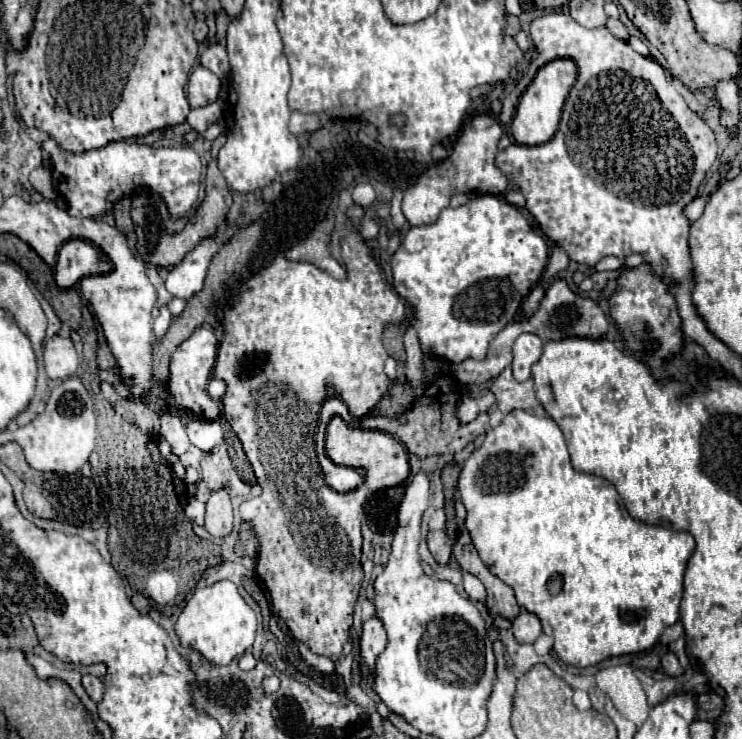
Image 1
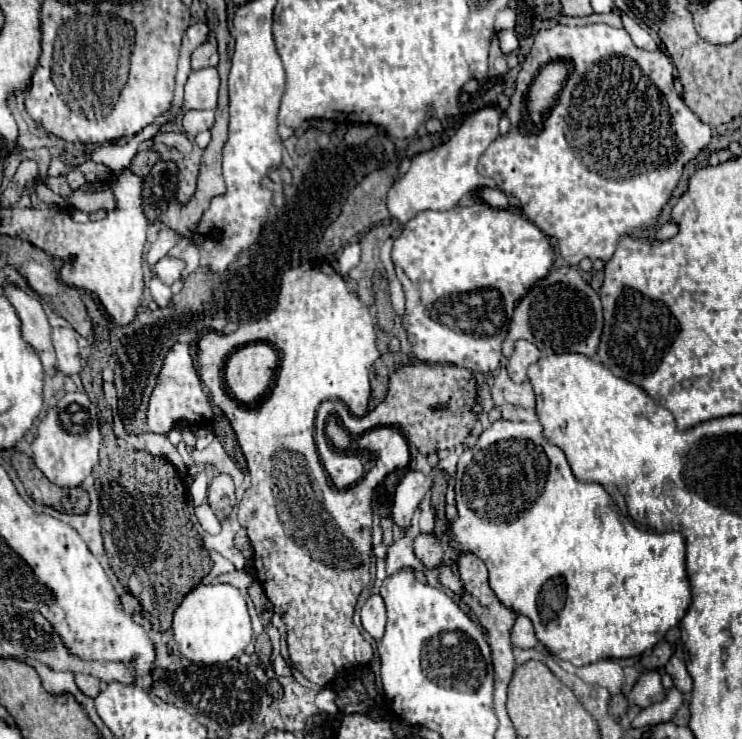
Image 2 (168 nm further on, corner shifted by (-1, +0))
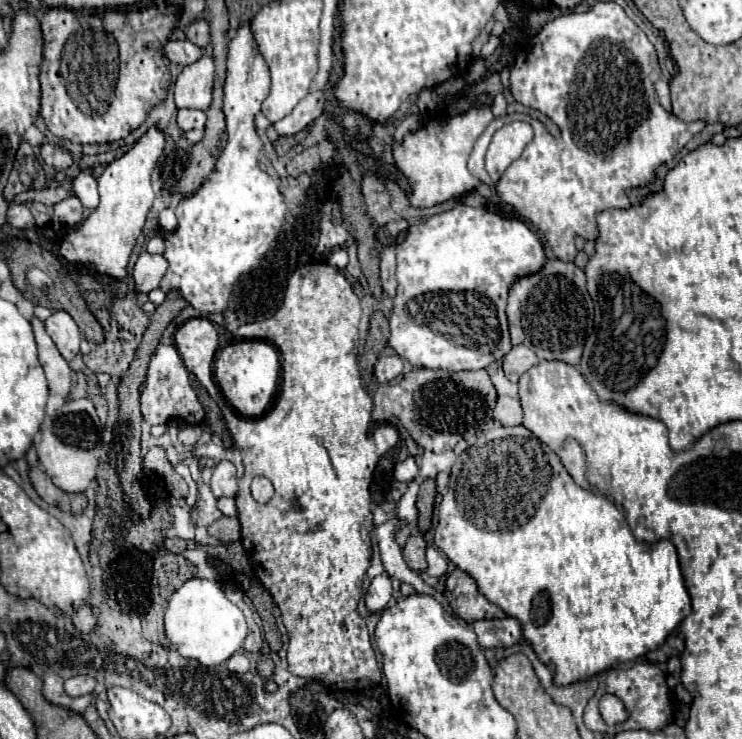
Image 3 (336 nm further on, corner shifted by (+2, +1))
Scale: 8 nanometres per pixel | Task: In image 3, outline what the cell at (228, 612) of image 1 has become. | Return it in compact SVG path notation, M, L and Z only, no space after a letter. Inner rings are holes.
M189 578L171 598L165 612L165 634L171 646L185 658L197 660L203 666L219 666L221 662L229 660L235 652L243 648L243 640L247 636L247 622L239 606L235 606L221 590L219 582L211 582L205 578Z

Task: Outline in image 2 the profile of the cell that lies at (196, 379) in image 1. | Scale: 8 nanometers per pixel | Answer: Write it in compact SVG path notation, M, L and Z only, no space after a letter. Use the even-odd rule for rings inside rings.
M176 343L168 351L148 405L148 429L152 433L168 433L178 421L190 421L194 425L210 425L212 421L212 405L200 383L194 343Z

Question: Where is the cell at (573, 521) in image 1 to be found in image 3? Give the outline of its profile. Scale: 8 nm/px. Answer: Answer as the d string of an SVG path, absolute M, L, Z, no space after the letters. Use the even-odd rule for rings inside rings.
M493 426L487 430L473 446L469 446L455 462L451 470L451 482L449 490L441 500L439 506L439 524L435 528L435 546L441 548L447 558L465 570L477 584L477 590L493 604L497 604L507 616L517 618L521 622L523 638L533 646L537 658L543 664L551 664L555 670L555 682L559 686L567 686L567 682L579 682L579 678L591 678L597 676L603 670L609 670L617 666L619 662L635 660L655 648L659 648L665 638L679 626L679 622L691 614L691 600L685 590L685 582L679 570L677 550L669 540L659 540L653 544L639 544L629 526L625 516L615 508L613 502L609 502L605 496L597 496L591 490L583 490L573 482L573 478L563 468L559 456L549 450L537 436L533 436L525 426Z

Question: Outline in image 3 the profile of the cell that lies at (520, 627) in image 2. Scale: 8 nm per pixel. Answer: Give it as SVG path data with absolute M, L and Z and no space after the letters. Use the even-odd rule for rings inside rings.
M515 618L479 620L471 624L481 648L507 648L523 640L521 624Z

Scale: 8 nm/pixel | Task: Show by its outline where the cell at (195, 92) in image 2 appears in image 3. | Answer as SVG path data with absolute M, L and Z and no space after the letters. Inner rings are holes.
M203 56L199 62L185 66L175 80L175 104L177 108L207 110L213 92L213 58Z

